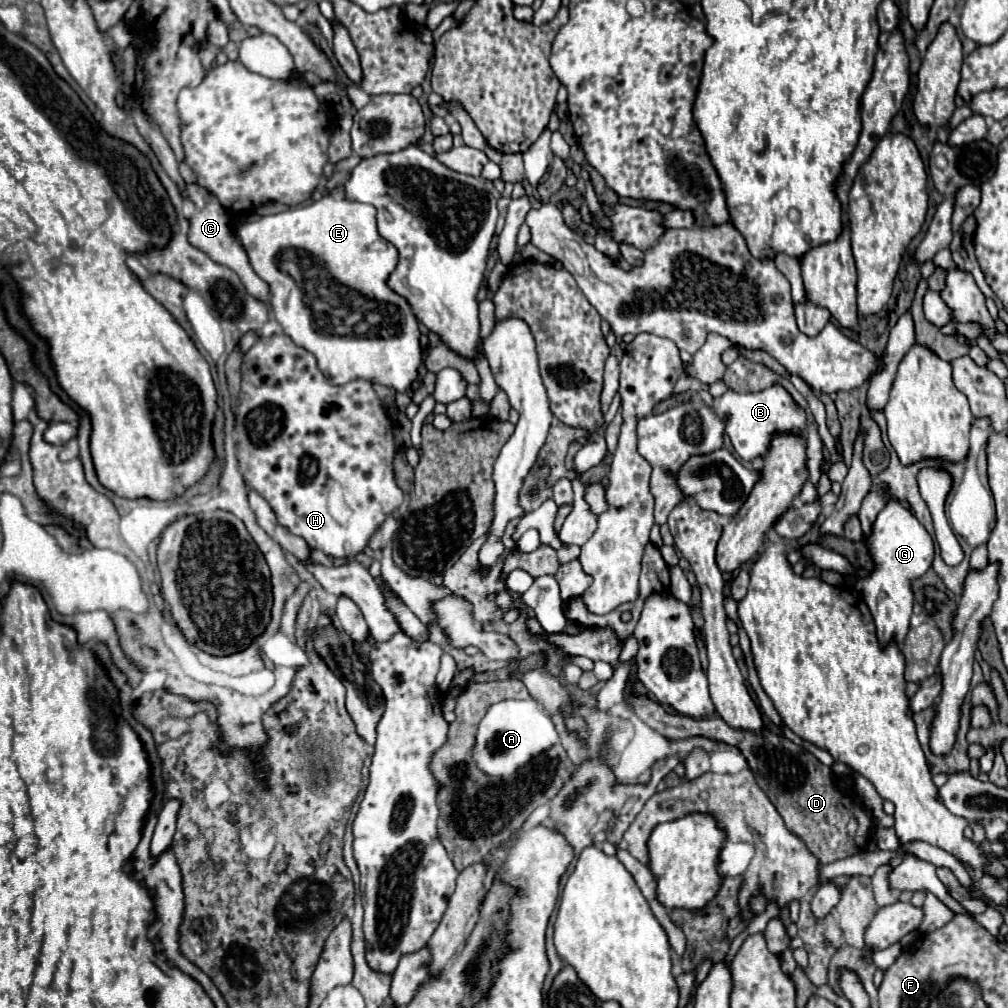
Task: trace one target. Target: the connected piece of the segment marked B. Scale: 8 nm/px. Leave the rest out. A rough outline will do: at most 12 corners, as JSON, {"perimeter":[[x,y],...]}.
{"perimeter":[[781,384],[727,390],[711,408],[747,462],[773,432],[803,432],[805,410]]}

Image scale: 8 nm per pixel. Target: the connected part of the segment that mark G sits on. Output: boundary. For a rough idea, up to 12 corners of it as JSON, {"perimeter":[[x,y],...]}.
{"perimeter":[[897,500],[867,546],[877,568],[857,588],[879,646],[901,646],[911,580],[931,568],[929,532]]}

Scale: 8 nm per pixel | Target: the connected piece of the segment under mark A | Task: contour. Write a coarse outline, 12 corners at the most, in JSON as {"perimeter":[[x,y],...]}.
{"perimeter":[[533,700],[493,704],[479,722],[473,760],[513,776],[559,742]]}

